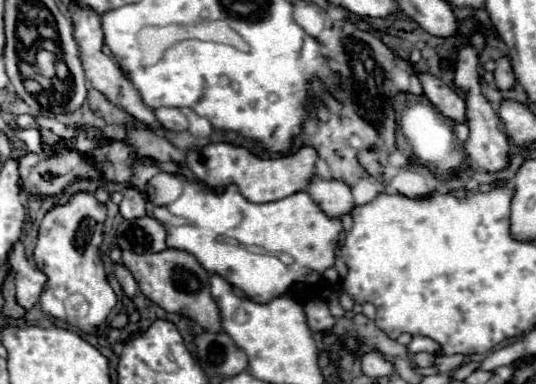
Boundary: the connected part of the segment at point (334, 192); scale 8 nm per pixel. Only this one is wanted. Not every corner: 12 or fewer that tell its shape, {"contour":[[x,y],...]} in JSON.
{"contour":[[313,175],[307,193],[329,217],[351,213],[351,187]]}

